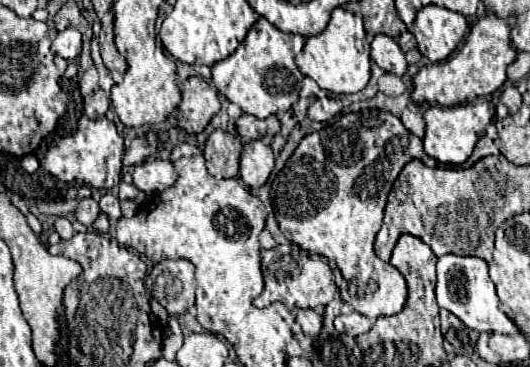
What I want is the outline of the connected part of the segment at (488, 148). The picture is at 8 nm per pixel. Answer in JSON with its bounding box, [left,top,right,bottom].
[467,136,499,168]

